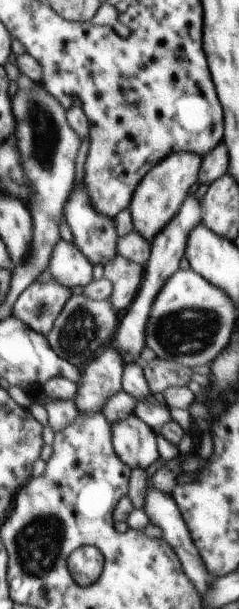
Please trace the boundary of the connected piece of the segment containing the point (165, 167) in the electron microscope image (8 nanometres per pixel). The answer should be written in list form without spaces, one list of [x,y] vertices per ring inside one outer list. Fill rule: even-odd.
[[[193,152],[171,154],[145,176],[129,207],[136,231],[144,240],[151,241],[176,217],[184,199],[193,192],[201,171],[202,157]]]

